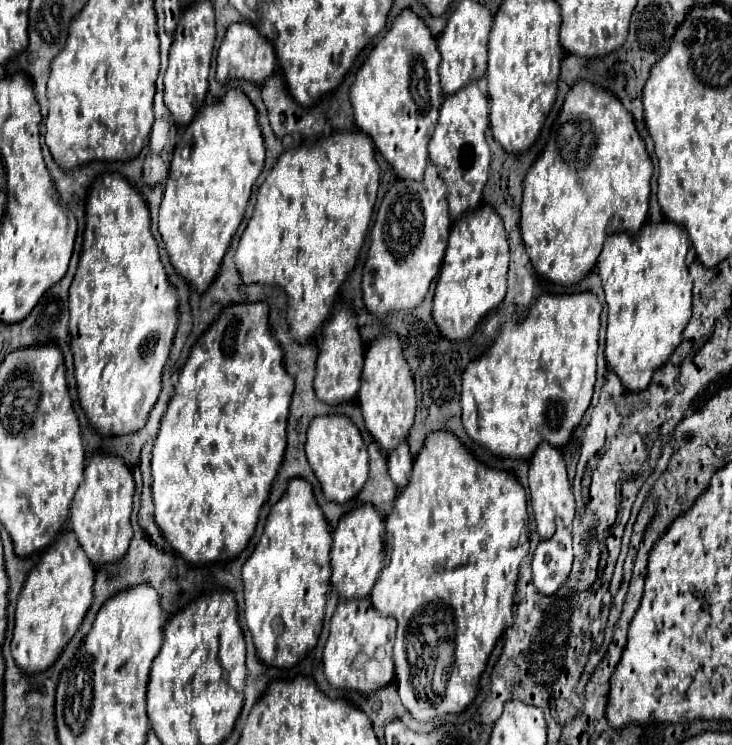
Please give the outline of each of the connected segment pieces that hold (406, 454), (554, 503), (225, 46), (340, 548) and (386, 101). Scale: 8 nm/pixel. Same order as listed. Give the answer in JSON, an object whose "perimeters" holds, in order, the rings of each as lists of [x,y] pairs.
{"perimeters":[[[[403,440],[403,442],[389,454],[389,474],[393,476],[393,482],[397,484],[397,488],[403,488],[403,486],[409,482],[411,464],[413,464],[413,456],[411,456],[411,452],[409,452],[407,442]]],[[[539,444],[537,452],[529,460],[529,492],[531,492],[531,508],[537,524],[537,534],[545,540],[555,532],[555,520],[561,518],[563,524],[571,524],[575,516],[575,500],[571,494],[571,484],[565,470],[565,460],[559,448],[551,444]]],[[[235,22],[227,26],[225,38],[217,52],[217,80],[225,84],[233,78],[245,78],[255,84],[261,84],[273,72],[275,72],[275,48],[271,40],[265,40],[265,36],[261,36],[257,28],[253,28],[253,24],[249,22]]],[[[363,504],[345,516],[341,516],[335,532],[333,532],[333,546],[331,546],[331,582],[337,588],[343,600],[355,600],[369,596],[381,568],[385,562],[385,520],[373,508],[373,504]]],[[[403,8],[391,24],[391,30],[371,50],[355,74],[349,100],[355,112],[355,124],[371,136],[375,148],[393,166],[399,178],[421,180],[427,158],[427,142],[437,124],[437,112],[443,102],[439,86],[437,38],[425,22],[411,10]]]]}

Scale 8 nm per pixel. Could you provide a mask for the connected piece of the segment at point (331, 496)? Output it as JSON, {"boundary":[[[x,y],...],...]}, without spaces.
{"boundary":[[[343,414],[333,416],[317,416],[307,432],[305,442],[305,454],[307,460],[317,474],[321,488],[331,502],[347,502],[351,500],[367,482],[369,476],[369,454],[365,452],[365,444],[361,438],[361,432],[357,432],[357,426],[353,420],[349,420]]]}

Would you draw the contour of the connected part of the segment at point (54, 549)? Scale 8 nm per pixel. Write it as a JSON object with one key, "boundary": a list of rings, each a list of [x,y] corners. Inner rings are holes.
{"boundary":[[[71,530],[61,532],[57,540],[43,552],[39,564],[27,574],[17,598],[11,652],[23,672],[33,674],[47,670],[57,660],[59,652],[77,632],[91,606],[93,578],[95,568],[85,550],[81,550],[77,536]]]}

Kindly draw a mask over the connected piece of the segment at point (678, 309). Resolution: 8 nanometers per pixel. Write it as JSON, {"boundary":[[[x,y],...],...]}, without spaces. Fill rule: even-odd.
{"boundary":[[[669,220],[657,224],[647,222],[637,236],[629,236],[627,232],[615,232],[605,238],[603,252],[597,262],[597,272],[603,280],[605,300],[609,308],[605,358],[607,364],[621,378],[625,388],[629,390],[647,388],[651,374],[665,364],[665,360],[673,354],[673,350],[679,346],[683,338],[681,334],[691,318],[691,280],[685,264],[687,252],[689,252],[689,236],[685,228]]]}

